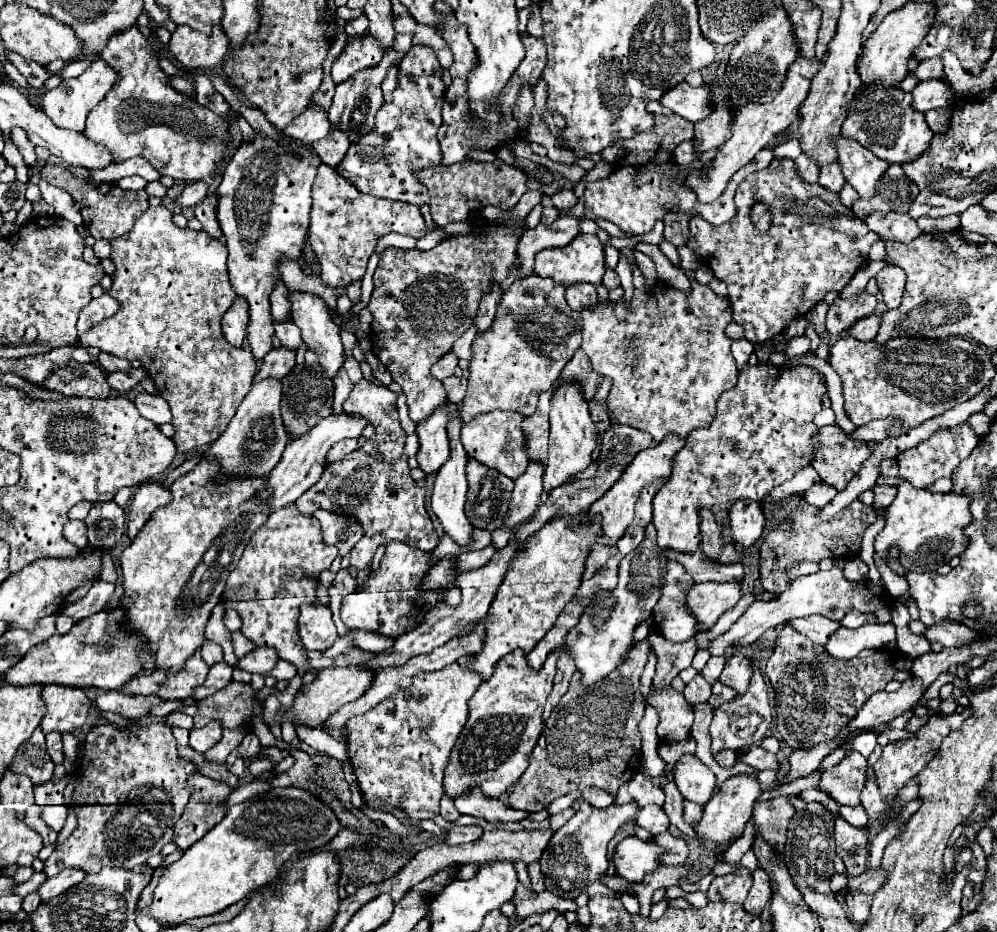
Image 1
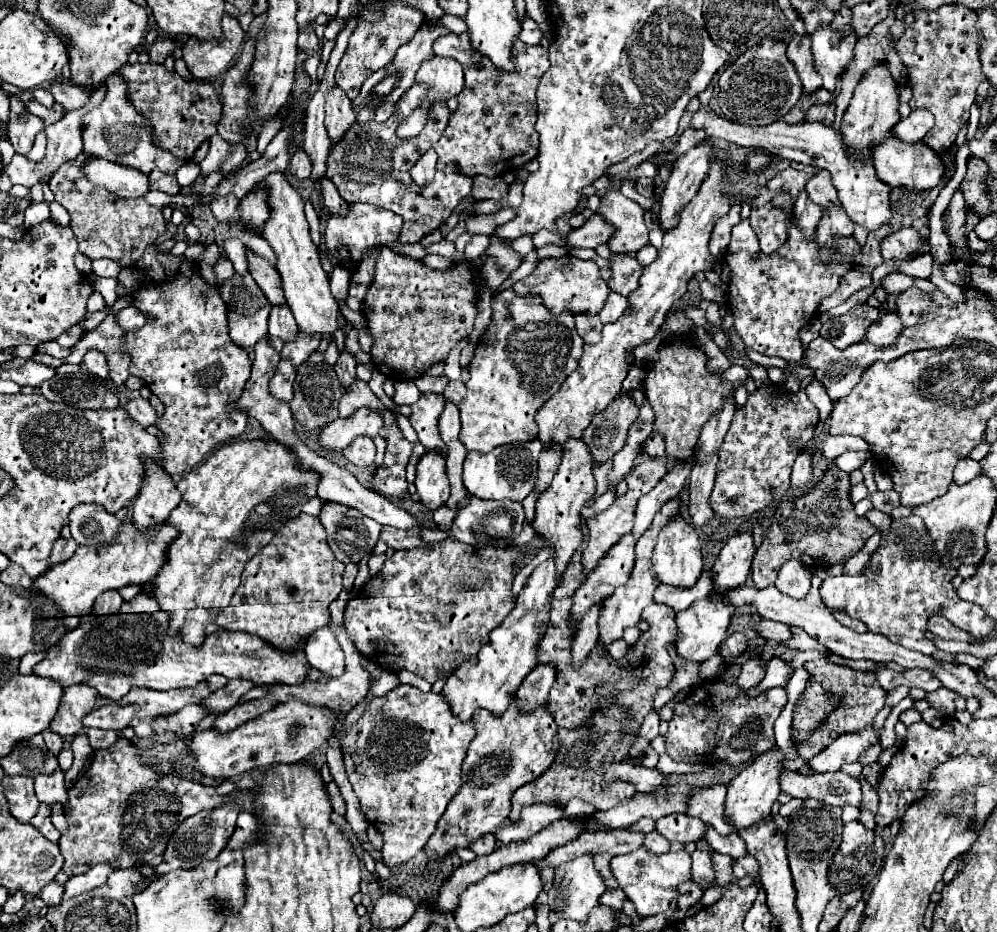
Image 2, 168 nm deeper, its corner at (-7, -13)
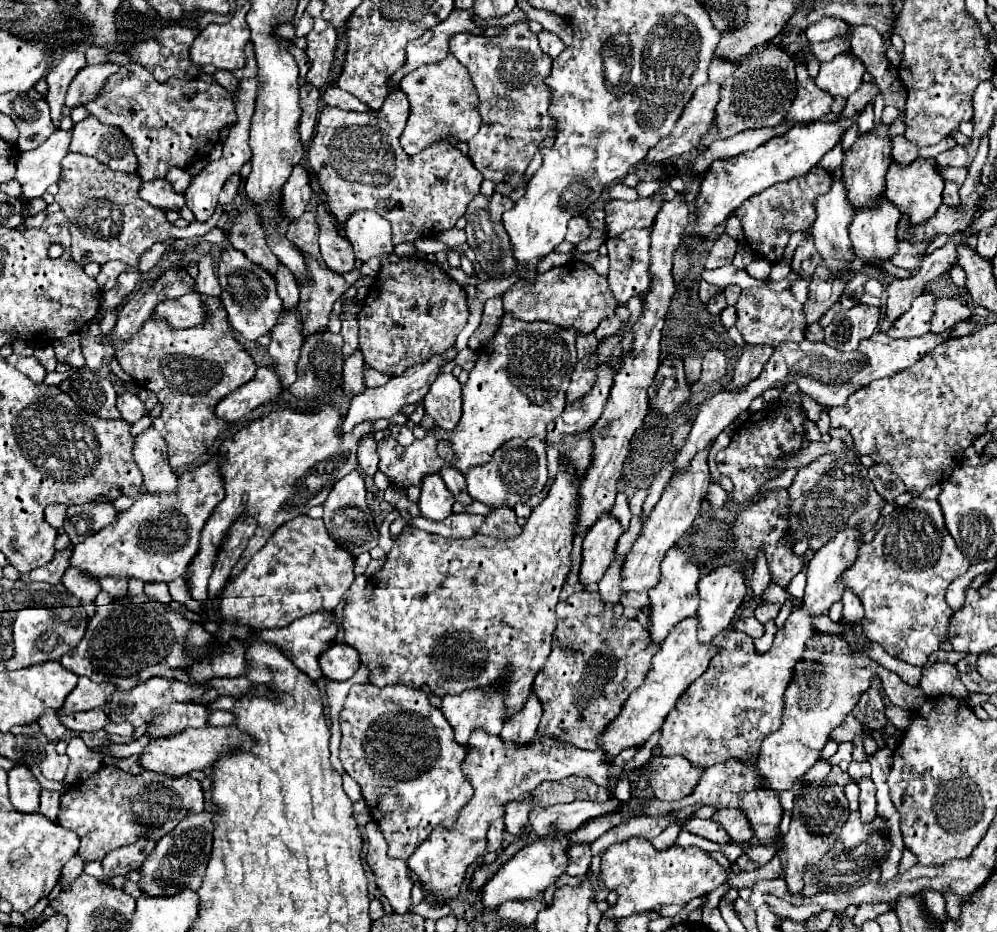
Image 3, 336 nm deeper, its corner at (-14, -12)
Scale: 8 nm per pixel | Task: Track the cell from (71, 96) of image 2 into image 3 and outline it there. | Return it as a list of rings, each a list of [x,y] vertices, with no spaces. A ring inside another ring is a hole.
[[[126,64],[120,68],[120,72],[112,74],[106,80],[104,86],[104,96],[88,102],[86,110],[98,118],[102,124],[116,126],[120,128],[128,138],[134,148],[134,154],[140,162],[138,176],[142,180],[150,178],[166,178],[170,168],[184,168],[188,170],[192,164],[198,160],[204,160],[210,156],[214,144],[220,140],[220,130],[226,126],[232,126],[236,122],[236,112],[234,112],[234,94],[224,90],[216,82],[202,82],[202,80],[180,80],[180,78],[170,78],[168,82],[160,84],[148,74],[146,68],[138,64]]]

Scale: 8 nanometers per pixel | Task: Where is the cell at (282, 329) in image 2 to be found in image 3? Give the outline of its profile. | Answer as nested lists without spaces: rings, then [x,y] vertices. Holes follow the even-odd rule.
[[[278,264],[278,270],[274,274],[276,286],[278,286],[278,296],[284,302],[284,308],[290,308],[294,304],[298,304],[298,286],[296,286],[296,278],[292,278],[292,274],[288,274],[288,270],[284,270],[284,266]]]

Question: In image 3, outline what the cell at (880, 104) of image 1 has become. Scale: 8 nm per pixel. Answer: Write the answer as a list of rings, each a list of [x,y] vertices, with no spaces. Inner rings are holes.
[[[916,160],[908,166],[892,164],[888,174],[886,174],[886,192],[884,192],[884,196],[900,210],[900,214],[908,216],[910,226],[918,226],[918,224],[924,224],[926,220],[930,220],[936,214],[938,206],[942,204],[944,180],[936,172],[934,164],[936,164],[934,160]]]

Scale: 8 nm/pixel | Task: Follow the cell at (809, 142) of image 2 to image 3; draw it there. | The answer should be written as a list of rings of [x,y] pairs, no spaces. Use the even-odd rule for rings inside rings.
[[[886,198],[880,202],[878,210],[856,210],[850,224],[850,240],[856,256],[874,270],[882,270],[882,262],[892,260],[898,250],[896,226],[900,212]]]

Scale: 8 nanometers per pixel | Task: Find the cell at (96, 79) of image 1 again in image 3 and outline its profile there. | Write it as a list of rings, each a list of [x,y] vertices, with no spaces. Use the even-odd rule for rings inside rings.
[[[56,130],[42,146],[18,156],[14,180],[20,182],[22,198],[40,198],[50,184],[60,180],[60,162],[68,154],[70,132]]]

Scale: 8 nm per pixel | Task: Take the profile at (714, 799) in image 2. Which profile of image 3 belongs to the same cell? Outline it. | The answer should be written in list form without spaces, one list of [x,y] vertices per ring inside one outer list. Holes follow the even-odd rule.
[[[718,810],[712,818],[726,828],[732,842],[748,842],[754,836],[752,826],[748,826],[748,818],[744,818],[740,810]]]

